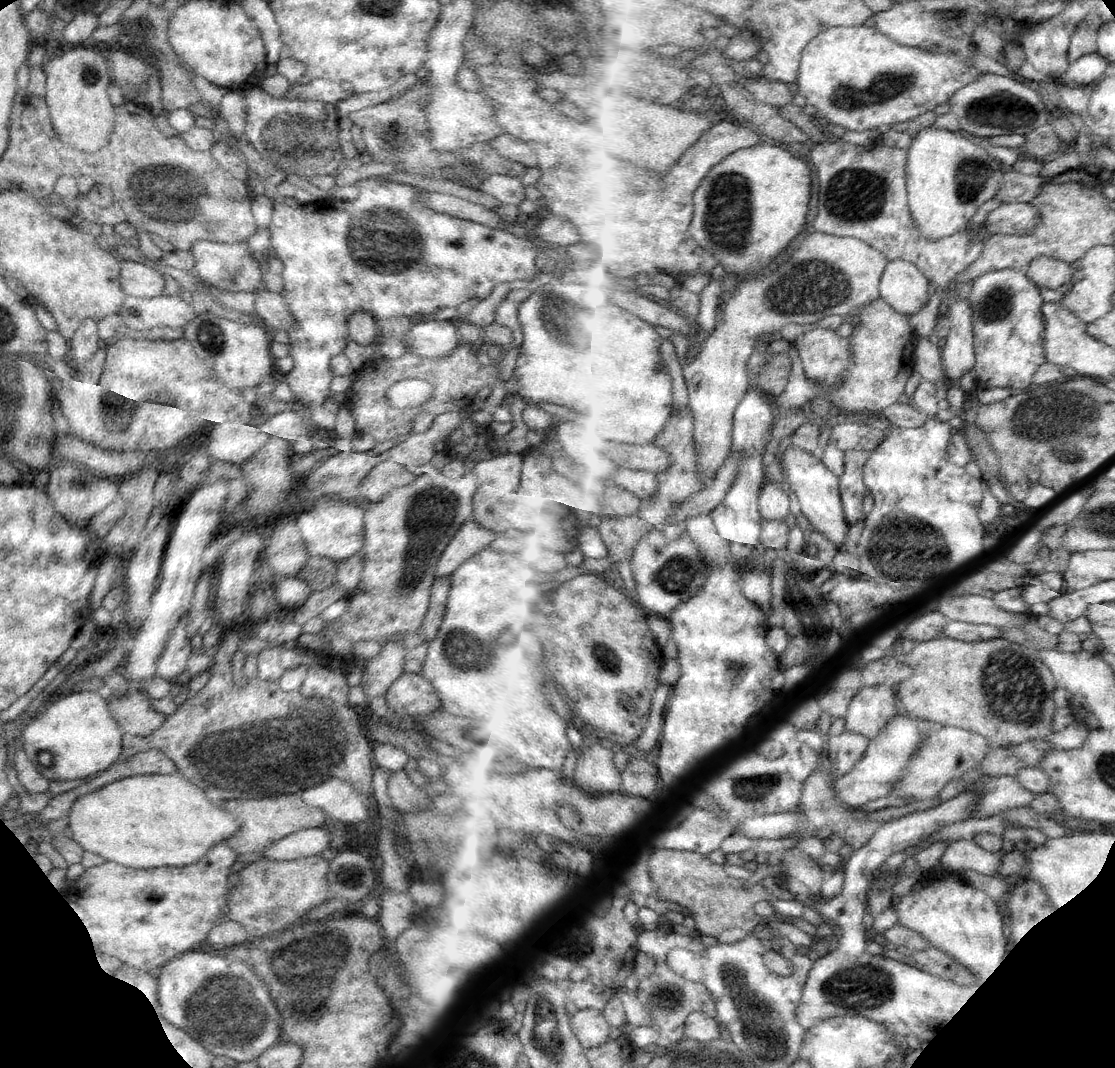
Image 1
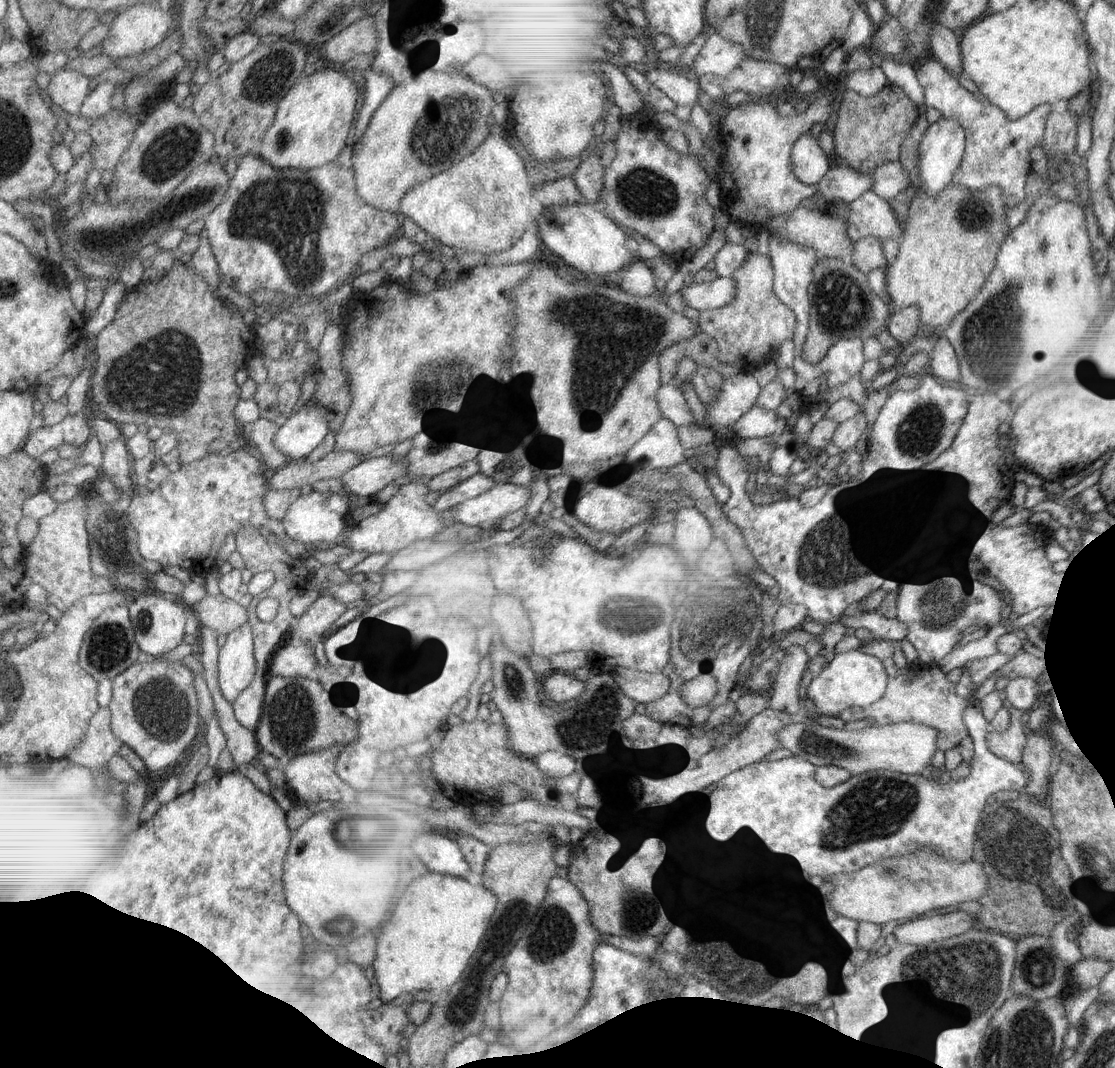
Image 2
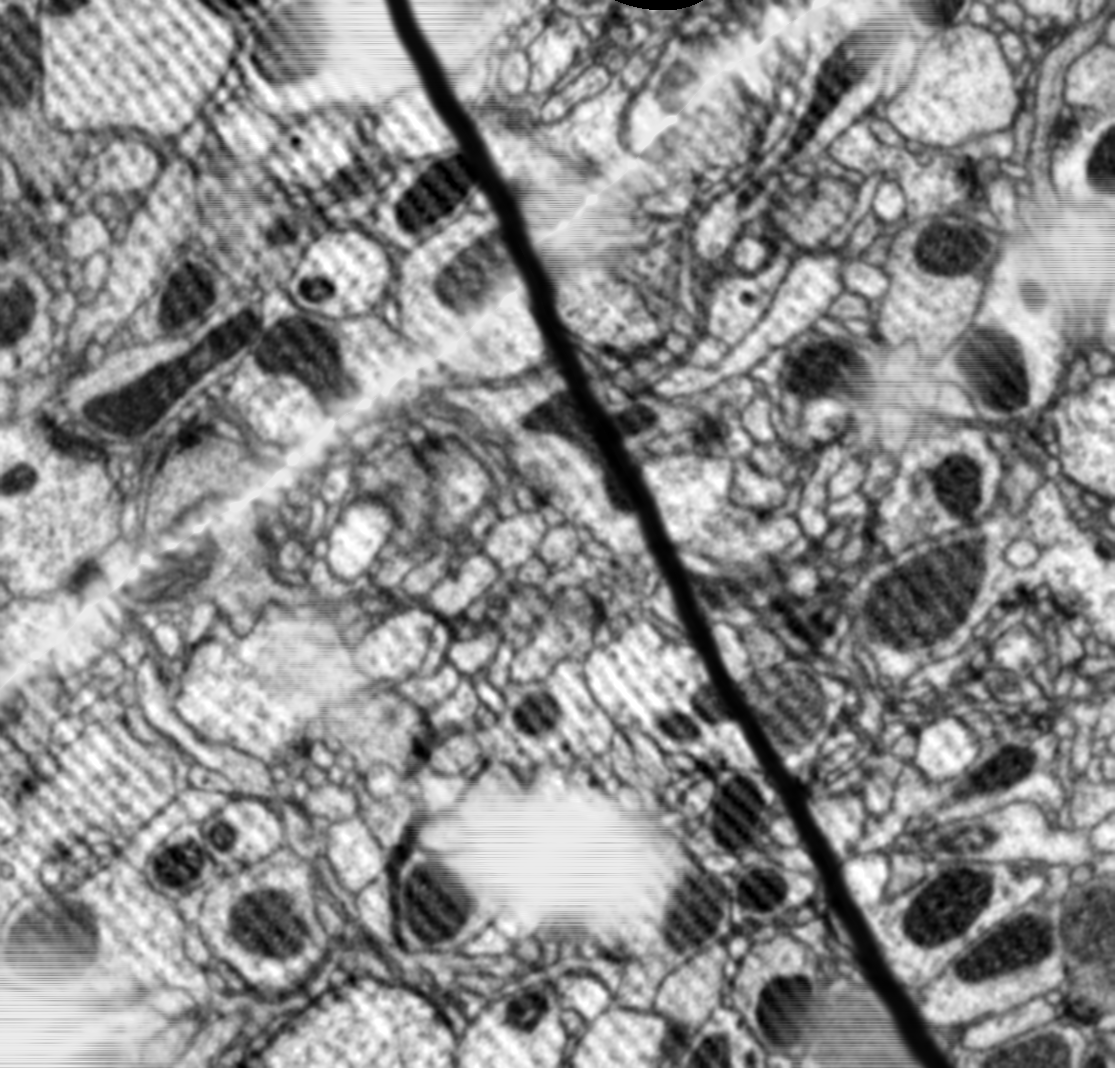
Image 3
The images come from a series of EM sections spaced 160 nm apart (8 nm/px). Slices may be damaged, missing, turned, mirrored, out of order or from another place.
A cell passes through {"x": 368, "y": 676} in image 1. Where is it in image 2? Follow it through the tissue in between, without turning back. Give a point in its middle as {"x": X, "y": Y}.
{"x": 506, "y": 618}

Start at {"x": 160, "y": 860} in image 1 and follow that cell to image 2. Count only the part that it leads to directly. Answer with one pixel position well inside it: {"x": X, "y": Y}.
{"x": 423, "y": 947}

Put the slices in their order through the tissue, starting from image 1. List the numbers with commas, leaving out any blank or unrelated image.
1, 3, 2

